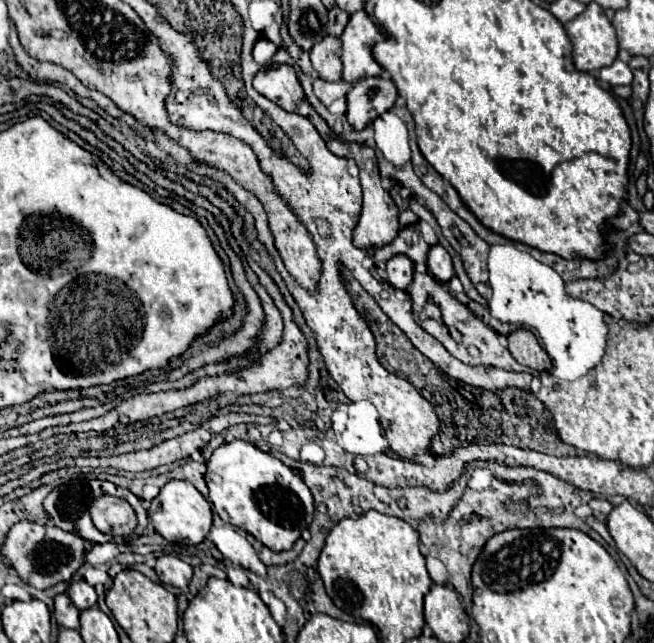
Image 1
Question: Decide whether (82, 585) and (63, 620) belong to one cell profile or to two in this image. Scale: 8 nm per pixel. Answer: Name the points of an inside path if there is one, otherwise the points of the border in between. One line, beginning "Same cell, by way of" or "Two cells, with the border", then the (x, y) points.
Two cells, with the border (66, 592), (74, 606), (81, 611)

